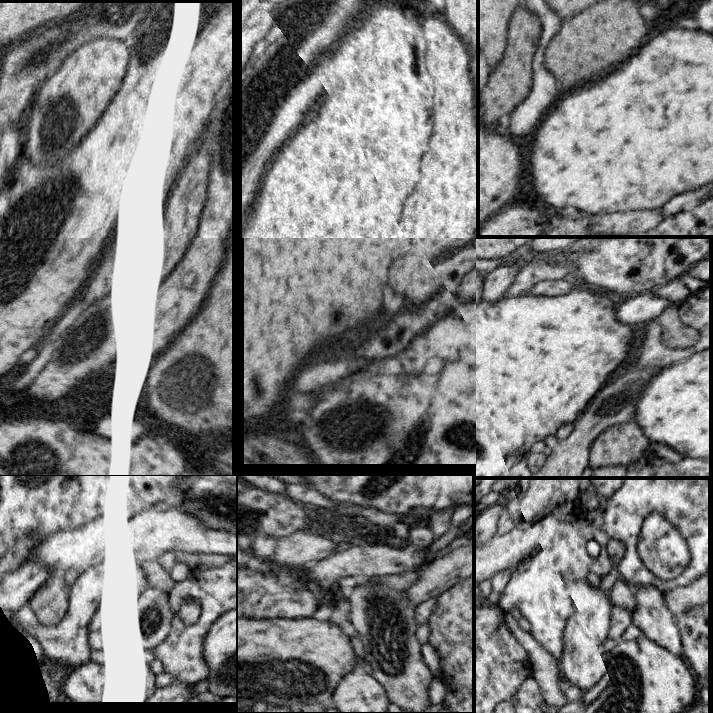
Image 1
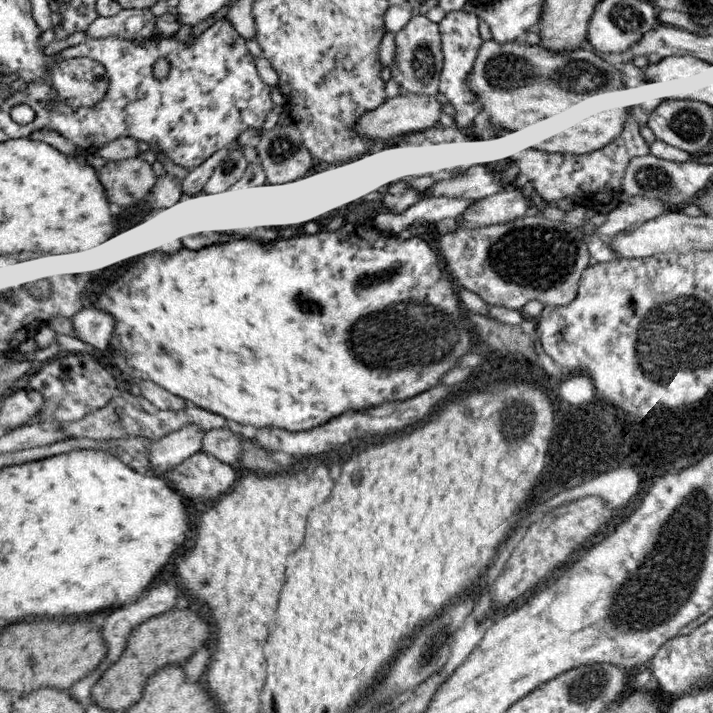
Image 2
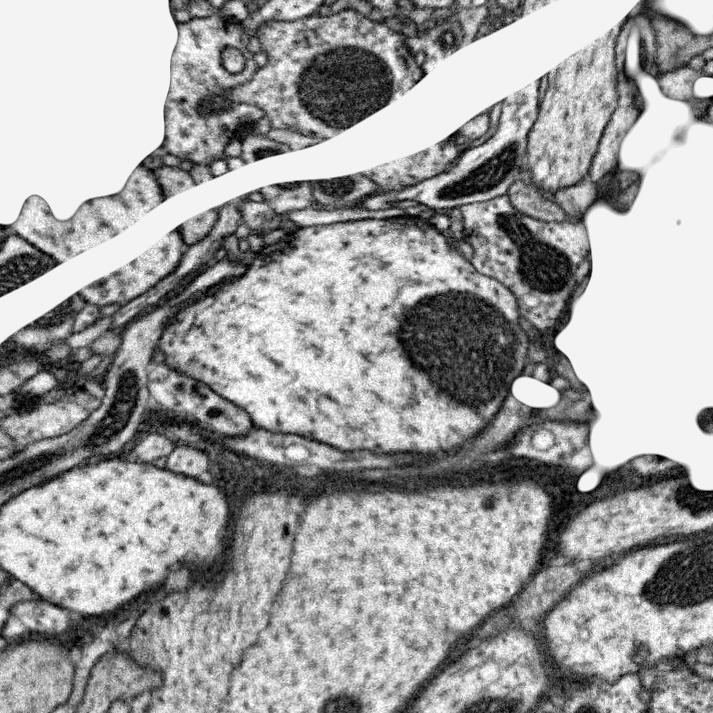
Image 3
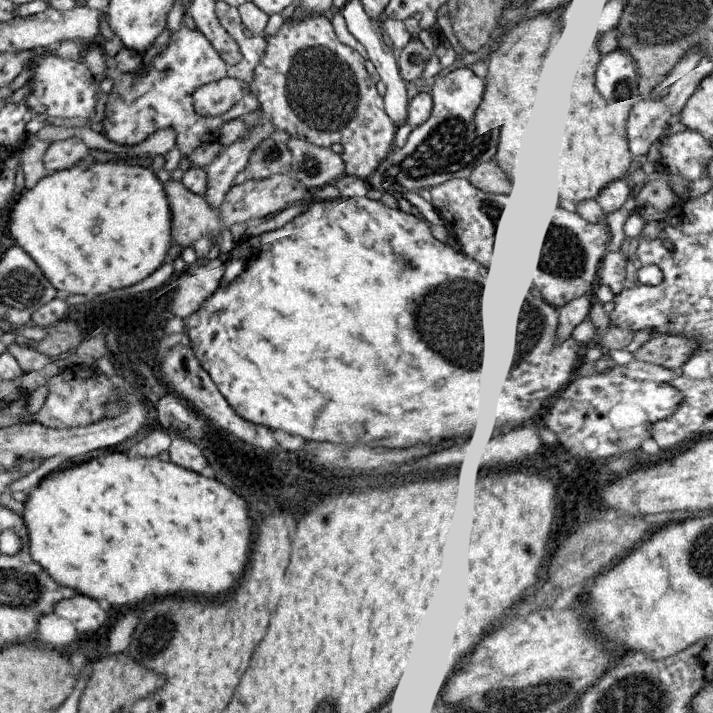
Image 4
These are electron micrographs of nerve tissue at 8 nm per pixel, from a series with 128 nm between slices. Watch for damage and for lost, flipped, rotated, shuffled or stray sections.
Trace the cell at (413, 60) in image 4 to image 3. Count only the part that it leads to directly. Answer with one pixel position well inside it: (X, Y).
(441, 41)

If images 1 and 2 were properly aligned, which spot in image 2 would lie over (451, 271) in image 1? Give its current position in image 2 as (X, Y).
(266, 437)

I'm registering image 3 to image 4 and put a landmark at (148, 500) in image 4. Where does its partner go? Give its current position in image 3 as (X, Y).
(139, 513)

